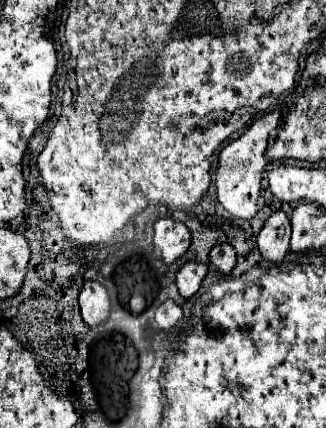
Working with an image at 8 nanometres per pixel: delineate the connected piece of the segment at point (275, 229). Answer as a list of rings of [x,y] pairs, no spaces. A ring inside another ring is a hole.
[[[275,211],[263,225],[257,247],[267,261],[281,261],[285,253],[289,251],[289,235],[291,235],[291,223],[289,217],[283,211]]]

